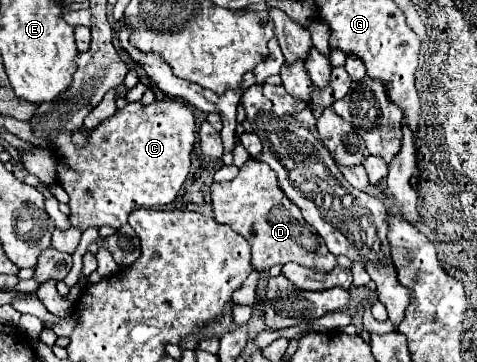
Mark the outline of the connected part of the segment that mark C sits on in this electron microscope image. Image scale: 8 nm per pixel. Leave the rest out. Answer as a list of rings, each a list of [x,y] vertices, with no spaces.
[[[177,99],[153,101],[147,107],[141,103],[127,103],[123,109],[117,109],[113,117],[99,123],[95,129],[87,131],[81,127],[81,131],[89,135],[83,147],[73,145],[71,133],[61,133],[59,139],[53,141],[53,145],[57,145],[57,157],[59,157],[57,179],[71,197],[69,219],[73,227],[79,227],[81,231],[103,225],[121,229],[123,225],[127,225],[127,217],[131,211],[139,207],[155,209],[175,201],[179,189],[187,179],[191,167],[189,155],[195,143],[195,117],[189,105]]]

